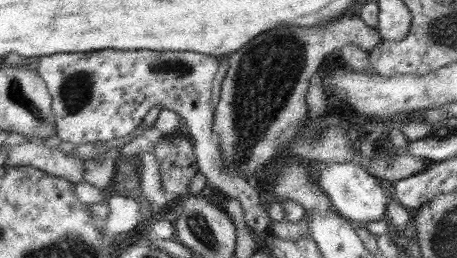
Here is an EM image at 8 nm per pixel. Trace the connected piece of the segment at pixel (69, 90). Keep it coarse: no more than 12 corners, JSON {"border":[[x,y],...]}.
{"border":[[195,51],[40,56],[62,142],[112,143],[160,103],[245,222],[259,186],[210,136],[218,59]]}

